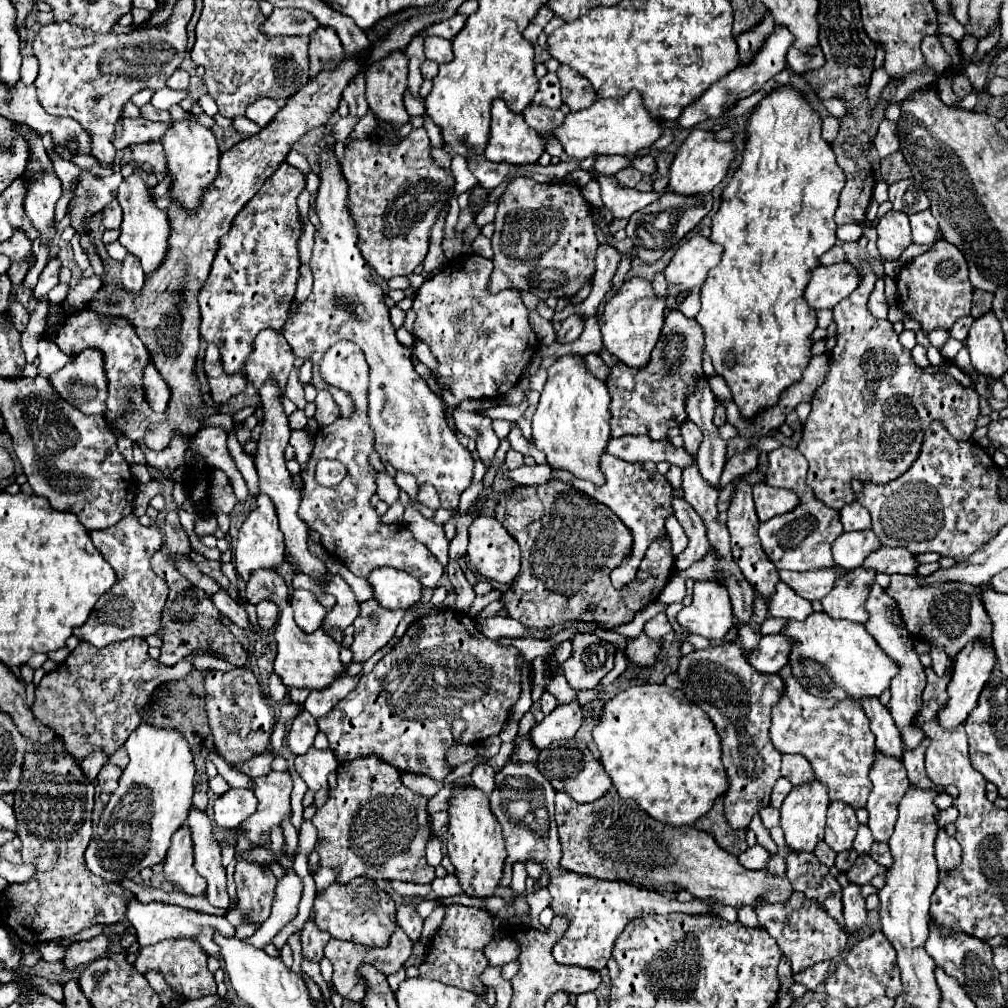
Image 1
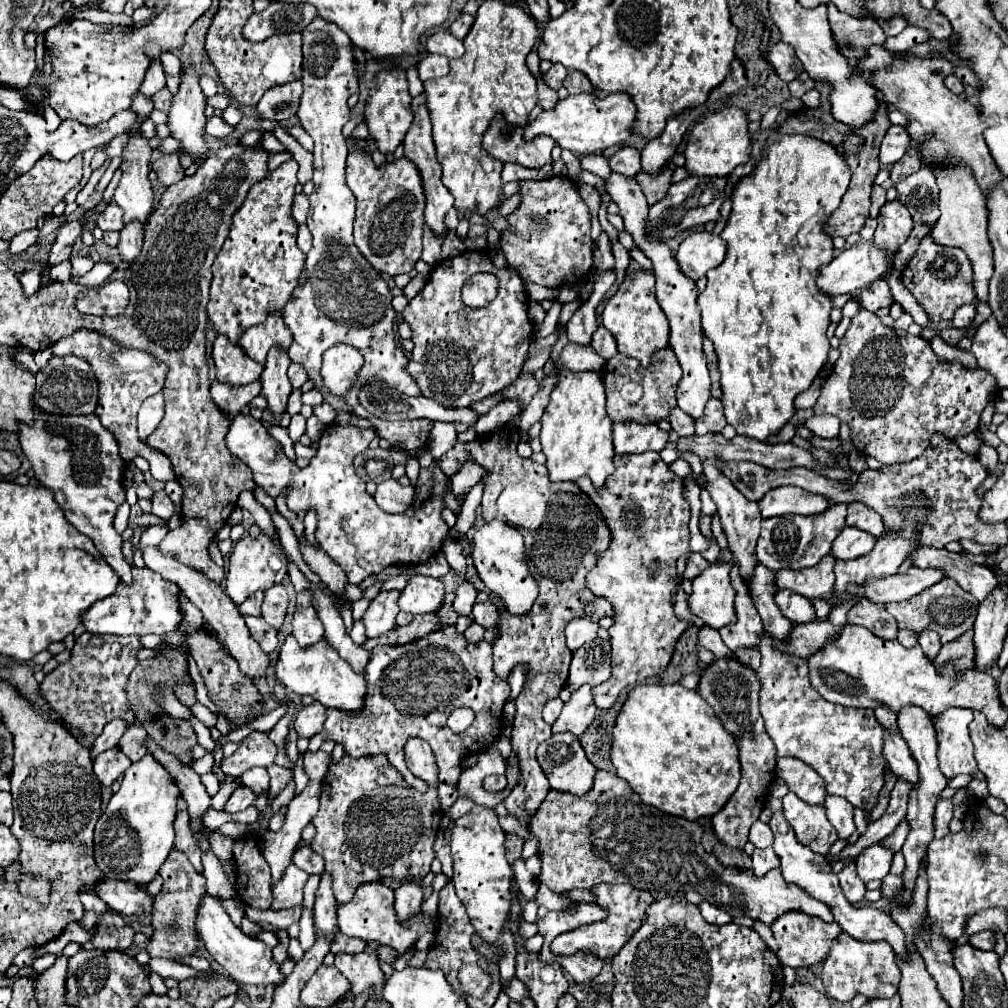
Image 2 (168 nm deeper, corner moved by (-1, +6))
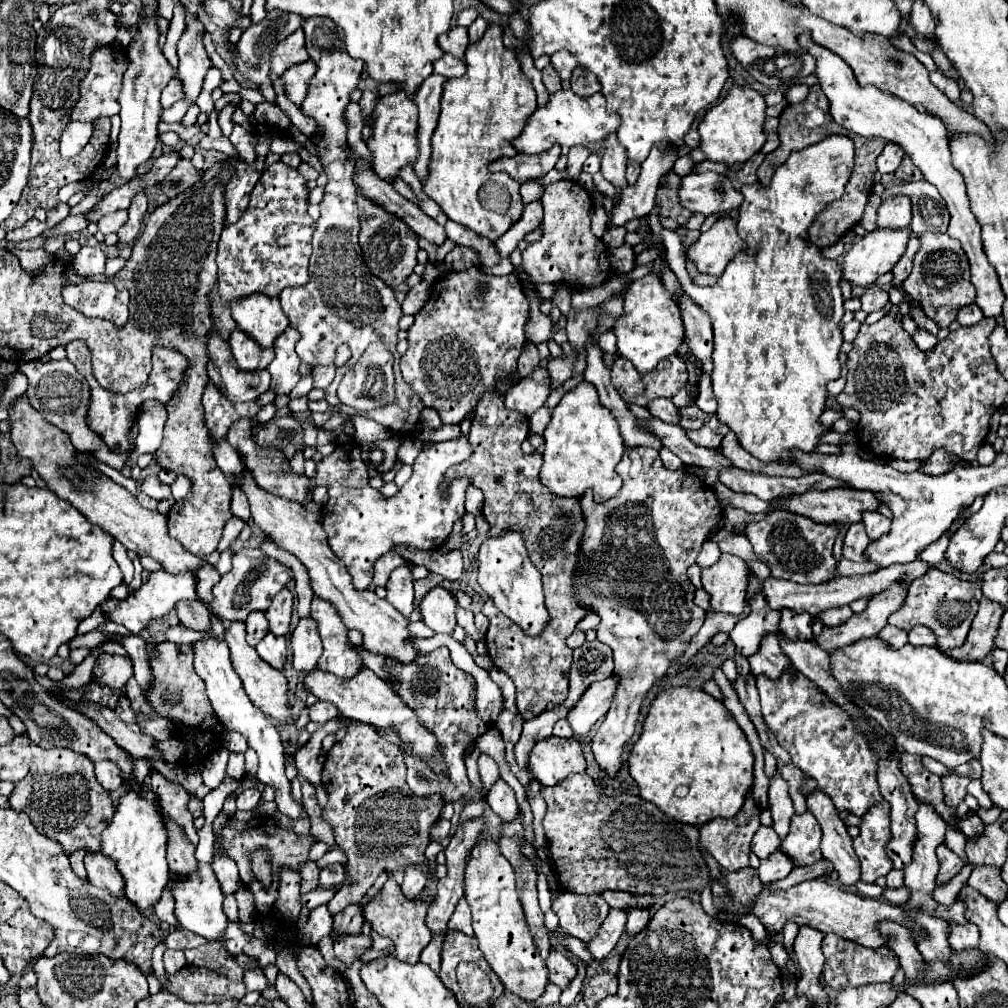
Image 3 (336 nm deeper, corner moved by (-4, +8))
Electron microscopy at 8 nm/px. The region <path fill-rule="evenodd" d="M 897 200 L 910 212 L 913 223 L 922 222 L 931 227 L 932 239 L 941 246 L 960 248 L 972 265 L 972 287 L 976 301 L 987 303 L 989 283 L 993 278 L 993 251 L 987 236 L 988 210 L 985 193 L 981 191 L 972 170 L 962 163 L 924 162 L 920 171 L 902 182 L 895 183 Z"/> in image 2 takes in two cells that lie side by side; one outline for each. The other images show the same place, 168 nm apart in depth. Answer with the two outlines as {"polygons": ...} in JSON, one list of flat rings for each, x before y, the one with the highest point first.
{"polygons":[[[940,160,924,162,929,168,939,188,940,217,929,233,934,242,941,246,960,248,967,254,972,265,972,287,976,301,987,303,989,300,989,283,993,278,993,251,987,236,988,210,986,207,985,193,981,191,972,175,972,170,962,163,942,163]],[[924,165,916,174,895,183,897,200,910,212,913,223,922,222,933,228,940,217,939,188,934,173]]]}

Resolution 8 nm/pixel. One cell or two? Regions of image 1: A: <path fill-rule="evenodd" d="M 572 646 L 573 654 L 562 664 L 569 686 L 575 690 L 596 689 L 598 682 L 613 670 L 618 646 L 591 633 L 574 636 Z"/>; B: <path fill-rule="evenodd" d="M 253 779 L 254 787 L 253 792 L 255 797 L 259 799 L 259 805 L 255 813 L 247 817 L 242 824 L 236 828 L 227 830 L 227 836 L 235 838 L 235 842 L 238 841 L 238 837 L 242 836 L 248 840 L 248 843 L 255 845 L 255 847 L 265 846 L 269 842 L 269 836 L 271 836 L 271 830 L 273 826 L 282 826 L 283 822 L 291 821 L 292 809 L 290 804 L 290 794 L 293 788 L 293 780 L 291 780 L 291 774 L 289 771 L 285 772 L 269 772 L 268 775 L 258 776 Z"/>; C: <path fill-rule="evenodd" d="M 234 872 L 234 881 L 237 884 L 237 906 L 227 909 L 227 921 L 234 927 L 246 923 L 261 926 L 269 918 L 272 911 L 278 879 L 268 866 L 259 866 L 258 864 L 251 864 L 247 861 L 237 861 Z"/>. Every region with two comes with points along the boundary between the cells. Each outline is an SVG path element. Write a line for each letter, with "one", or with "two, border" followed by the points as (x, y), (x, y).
A: one
B: one
C: one

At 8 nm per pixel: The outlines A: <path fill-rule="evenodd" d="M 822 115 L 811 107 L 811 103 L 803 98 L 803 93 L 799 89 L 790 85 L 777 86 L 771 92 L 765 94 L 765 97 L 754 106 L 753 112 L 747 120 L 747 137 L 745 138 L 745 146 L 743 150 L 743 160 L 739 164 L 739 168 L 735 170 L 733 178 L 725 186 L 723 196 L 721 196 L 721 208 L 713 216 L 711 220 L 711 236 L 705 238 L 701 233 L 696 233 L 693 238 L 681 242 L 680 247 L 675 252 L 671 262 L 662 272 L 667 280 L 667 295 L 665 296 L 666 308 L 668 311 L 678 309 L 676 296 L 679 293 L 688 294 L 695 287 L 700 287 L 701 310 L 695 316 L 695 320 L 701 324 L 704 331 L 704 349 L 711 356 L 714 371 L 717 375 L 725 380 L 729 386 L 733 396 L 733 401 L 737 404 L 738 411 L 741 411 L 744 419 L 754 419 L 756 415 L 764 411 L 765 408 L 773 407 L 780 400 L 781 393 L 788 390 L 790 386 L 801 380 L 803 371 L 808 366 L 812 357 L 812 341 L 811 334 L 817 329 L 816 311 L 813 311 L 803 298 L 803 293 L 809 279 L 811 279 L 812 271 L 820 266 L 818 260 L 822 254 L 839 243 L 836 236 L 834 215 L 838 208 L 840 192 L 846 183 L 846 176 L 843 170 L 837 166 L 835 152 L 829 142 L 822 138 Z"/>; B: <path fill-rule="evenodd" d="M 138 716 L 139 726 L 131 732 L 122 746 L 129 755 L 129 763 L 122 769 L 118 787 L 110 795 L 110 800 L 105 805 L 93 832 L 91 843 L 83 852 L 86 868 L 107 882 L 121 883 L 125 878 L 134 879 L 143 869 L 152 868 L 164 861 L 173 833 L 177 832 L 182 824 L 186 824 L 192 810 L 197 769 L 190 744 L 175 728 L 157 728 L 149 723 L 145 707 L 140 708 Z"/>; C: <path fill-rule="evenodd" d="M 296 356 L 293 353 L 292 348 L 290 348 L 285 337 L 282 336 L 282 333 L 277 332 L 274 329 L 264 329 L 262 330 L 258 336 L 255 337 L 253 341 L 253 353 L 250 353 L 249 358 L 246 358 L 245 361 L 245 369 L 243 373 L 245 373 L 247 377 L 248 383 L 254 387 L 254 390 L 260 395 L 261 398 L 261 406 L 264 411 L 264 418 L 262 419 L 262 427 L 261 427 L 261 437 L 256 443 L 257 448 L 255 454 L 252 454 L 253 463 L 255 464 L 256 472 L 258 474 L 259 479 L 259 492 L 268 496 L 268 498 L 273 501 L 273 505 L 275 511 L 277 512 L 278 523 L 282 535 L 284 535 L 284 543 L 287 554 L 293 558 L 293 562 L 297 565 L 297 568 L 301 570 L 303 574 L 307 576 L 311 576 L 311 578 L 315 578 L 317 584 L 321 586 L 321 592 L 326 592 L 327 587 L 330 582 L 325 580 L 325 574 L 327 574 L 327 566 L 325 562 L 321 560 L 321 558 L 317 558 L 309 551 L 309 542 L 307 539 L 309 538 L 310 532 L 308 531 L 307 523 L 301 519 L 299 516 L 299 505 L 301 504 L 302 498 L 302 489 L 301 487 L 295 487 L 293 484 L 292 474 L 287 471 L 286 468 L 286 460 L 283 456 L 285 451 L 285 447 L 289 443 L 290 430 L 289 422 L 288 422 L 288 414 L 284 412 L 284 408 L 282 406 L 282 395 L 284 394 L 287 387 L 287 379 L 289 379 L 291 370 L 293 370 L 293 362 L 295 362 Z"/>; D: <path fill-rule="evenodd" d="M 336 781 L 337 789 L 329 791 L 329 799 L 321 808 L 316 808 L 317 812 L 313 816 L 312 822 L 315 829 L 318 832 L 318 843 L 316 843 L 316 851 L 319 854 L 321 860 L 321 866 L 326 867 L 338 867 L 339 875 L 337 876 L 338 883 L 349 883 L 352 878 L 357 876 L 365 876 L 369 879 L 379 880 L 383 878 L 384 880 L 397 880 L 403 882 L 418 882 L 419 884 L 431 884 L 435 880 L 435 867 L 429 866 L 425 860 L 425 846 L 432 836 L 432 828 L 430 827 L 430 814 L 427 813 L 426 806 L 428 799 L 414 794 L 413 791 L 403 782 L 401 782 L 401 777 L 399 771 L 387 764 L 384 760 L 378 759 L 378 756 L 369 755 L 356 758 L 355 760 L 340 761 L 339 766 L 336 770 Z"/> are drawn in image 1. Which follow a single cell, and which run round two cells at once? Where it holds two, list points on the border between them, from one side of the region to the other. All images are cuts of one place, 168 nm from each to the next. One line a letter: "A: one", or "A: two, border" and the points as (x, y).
A: two, border (707, 239), (721, 248), (721, 254), (720, 259), (708, 272), (701, 286)
B: one
C: two, border (256, 391), (271, 379), (283, 393)
D: one

